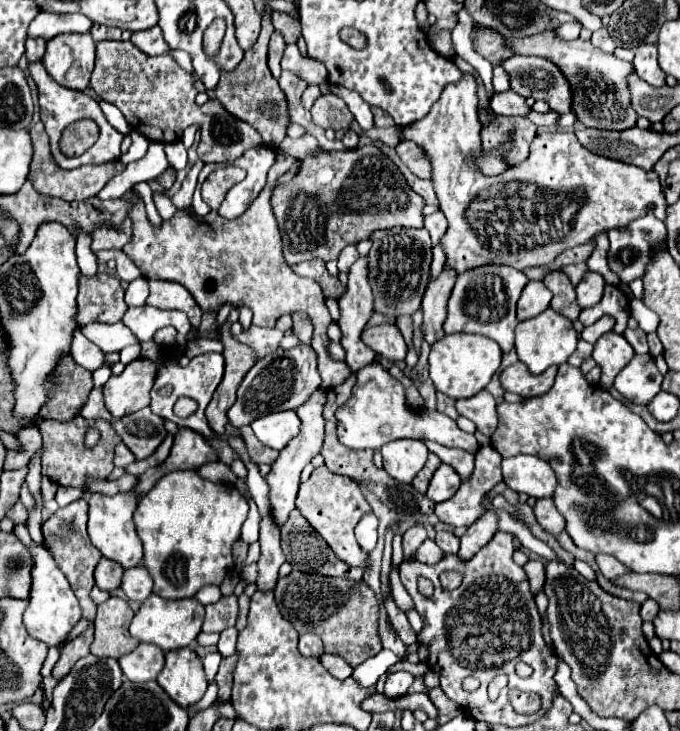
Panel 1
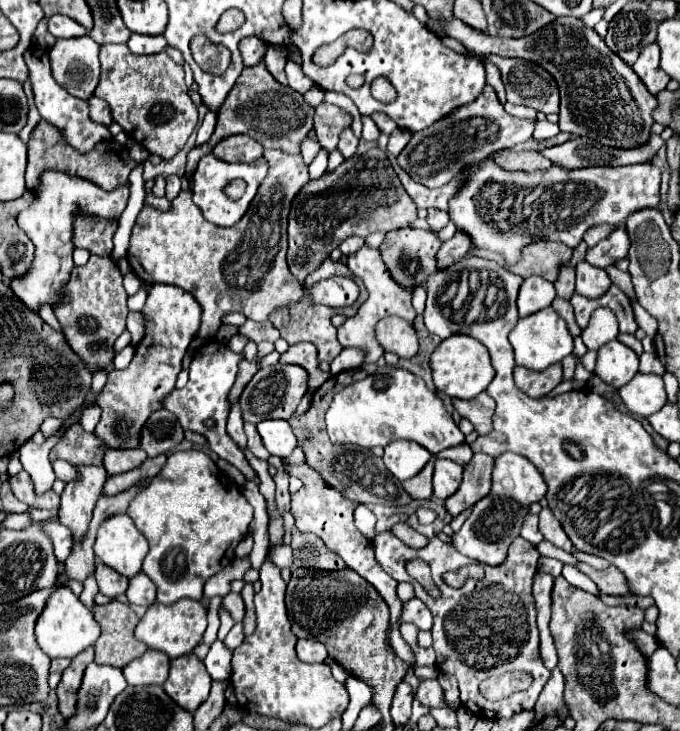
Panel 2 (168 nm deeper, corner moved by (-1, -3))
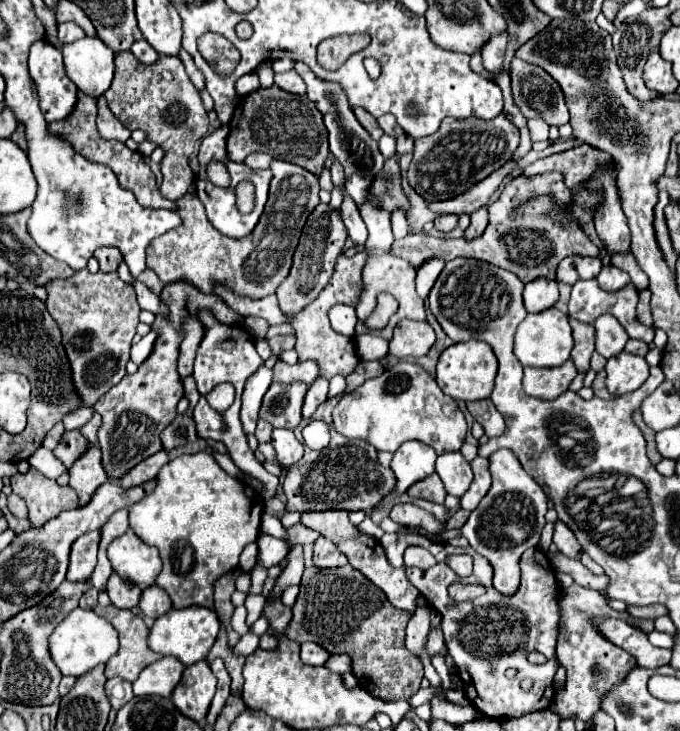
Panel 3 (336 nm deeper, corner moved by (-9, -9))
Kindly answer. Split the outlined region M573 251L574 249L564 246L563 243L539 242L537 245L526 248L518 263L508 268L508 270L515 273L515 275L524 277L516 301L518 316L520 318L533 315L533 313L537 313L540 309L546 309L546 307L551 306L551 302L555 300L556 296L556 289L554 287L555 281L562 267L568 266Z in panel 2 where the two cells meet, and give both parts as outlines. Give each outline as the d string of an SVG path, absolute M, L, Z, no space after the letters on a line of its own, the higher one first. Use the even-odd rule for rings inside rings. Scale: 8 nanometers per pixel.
M539 242L523 251L522 258L509 271L521 277L540 276L555 284L563 266L568 266L574 249L558 242Z
M540 276L524 278L516 301L518 316L527 317L537 313L540 309L546 309L551 306L555 296L556 289L553 283L547 282Z

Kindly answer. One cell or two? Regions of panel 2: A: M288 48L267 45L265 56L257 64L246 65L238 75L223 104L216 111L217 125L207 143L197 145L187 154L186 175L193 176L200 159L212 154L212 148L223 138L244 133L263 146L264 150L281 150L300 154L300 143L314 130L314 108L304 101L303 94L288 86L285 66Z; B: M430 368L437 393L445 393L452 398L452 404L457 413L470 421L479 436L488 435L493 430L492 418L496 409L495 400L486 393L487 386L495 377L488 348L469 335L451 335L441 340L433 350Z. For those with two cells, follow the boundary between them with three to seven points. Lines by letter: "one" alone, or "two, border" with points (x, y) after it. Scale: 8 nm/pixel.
A: two, border (263, 58), (268, 72), (277, 81), (287, 86)
B: two, border (485, 392), (482, 391), (470, 399), (452, 398)

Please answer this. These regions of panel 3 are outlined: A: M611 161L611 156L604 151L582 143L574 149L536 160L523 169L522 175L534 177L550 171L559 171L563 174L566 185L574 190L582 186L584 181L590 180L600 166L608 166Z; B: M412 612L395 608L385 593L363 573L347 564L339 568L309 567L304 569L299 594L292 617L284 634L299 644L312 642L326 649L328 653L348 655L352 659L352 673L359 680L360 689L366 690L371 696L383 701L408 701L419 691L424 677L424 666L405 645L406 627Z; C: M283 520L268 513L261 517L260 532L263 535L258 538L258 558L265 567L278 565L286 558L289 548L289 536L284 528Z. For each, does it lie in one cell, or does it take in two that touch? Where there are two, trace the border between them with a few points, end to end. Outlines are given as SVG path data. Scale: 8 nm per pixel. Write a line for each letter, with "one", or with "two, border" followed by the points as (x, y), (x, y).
A: one
B: one
C: two, border (263, 534), (267, 533), (278, 537), (288, 544)

